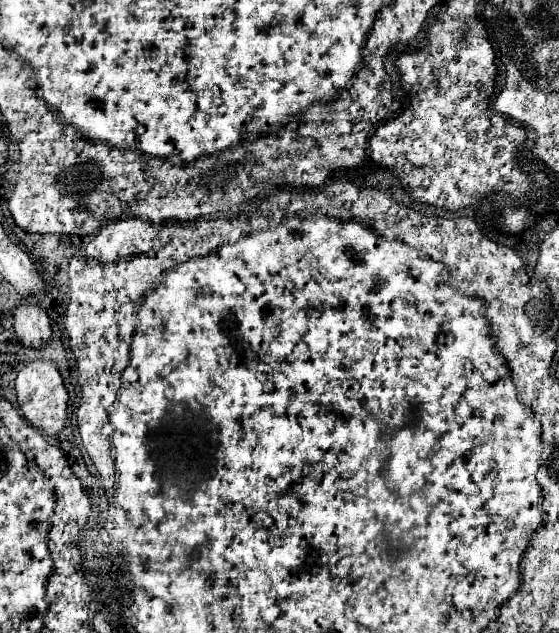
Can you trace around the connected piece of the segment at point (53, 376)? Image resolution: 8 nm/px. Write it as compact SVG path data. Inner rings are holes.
M32 361L26 363L24 369L16 377L16 393L18 403L24 413L24 417L38 429L42 429L46 435L60 435L60 431L66 425L66 407L68 407L68 391L64 387L64 381L52 361Z

